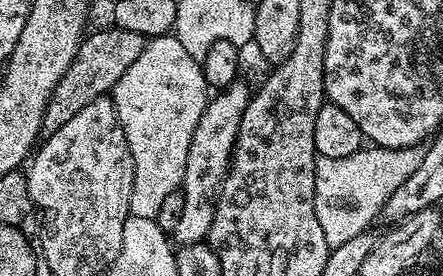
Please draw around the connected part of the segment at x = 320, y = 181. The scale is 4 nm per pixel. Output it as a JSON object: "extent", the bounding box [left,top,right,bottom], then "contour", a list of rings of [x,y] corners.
{"extent":[314,146,425,249],"contour":[[[362,146],[354,154],[346,158],[326,158],[319,156],[315,164],[314,214],[318,214],[318,222],[322,226],[322,235],[325,236],[329,249],[342,246],[350,238],[358,238],[358,234],[369,231],[372,223],[377,223],[382,206],[390,198],[390,194],[405,182],[410,174],[422,163],[425,149],[414,148],[378,148]]]}

